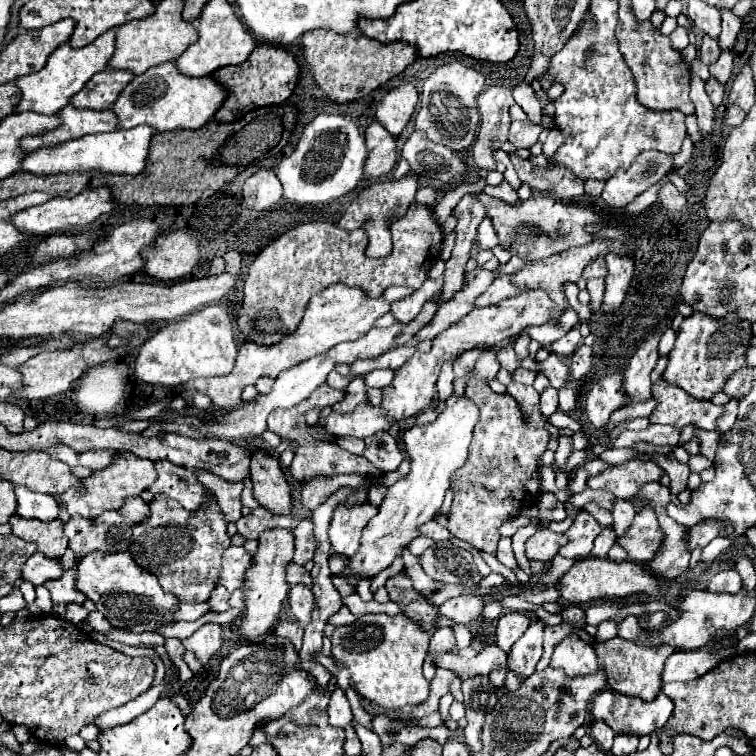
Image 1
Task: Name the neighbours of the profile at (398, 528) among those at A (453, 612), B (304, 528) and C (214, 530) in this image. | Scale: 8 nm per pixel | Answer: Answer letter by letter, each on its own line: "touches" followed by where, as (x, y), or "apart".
A: apart
B: apart
C: apart

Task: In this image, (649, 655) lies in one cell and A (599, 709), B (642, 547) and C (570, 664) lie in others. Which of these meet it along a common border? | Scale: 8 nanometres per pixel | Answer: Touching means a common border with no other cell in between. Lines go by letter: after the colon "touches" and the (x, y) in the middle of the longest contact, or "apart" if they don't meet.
A: touches (633, 696)
B: apart
C: touches (596, 654)

